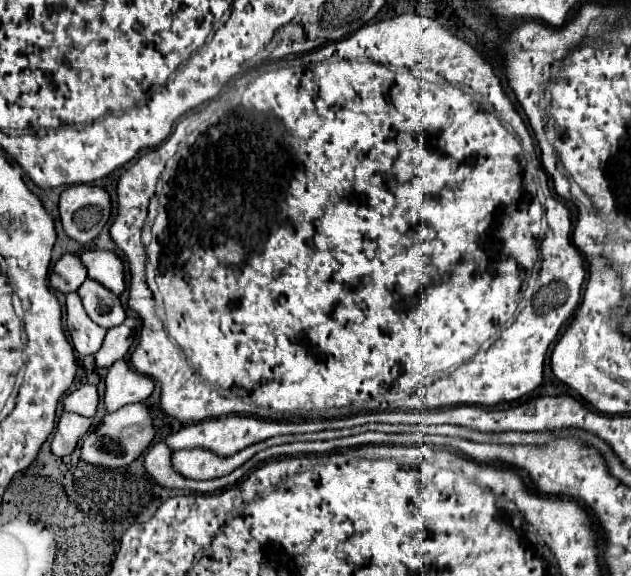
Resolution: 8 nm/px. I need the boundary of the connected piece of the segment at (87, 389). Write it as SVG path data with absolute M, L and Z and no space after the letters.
M84 384L74 392L68 392L64 398L64 410L76 412L80 416L94 416L98 406L98 392L96 386Z

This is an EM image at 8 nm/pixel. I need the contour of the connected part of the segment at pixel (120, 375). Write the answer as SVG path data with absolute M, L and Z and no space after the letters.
M124 360L114 362L106 374L106 394L104 408L106 412L116 412L118 408L146 400L154 390L154 382L126 366Z

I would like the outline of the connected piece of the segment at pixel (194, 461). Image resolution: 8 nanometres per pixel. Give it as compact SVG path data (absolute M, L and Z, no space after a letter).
M274 438L248 446L246 450L242 450L242 454L234 454L234 458L218 458L216 454L210 454L206 450L178 450L172 454L172 468L174 472L190 480L220 478L246 464L260 450L266 450L268 442L274 442Z

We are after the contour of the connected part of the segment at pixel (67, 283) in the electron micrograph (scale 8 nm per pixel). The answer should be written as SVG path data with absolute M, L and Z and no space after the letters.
M64 254L54 264L50 274L50 286L62 294L76 292L84 280L86 280L86 268L82 266L80 258L74 254Z

